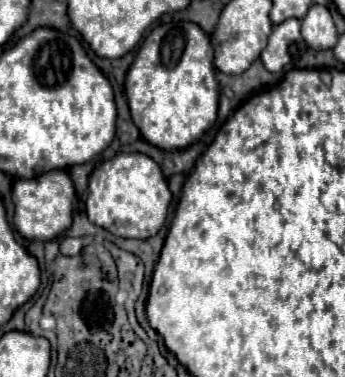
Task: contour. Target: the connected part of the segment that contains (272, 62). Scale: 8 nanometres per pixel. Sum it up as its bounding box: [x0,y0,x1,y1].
[260,18,306,72]

